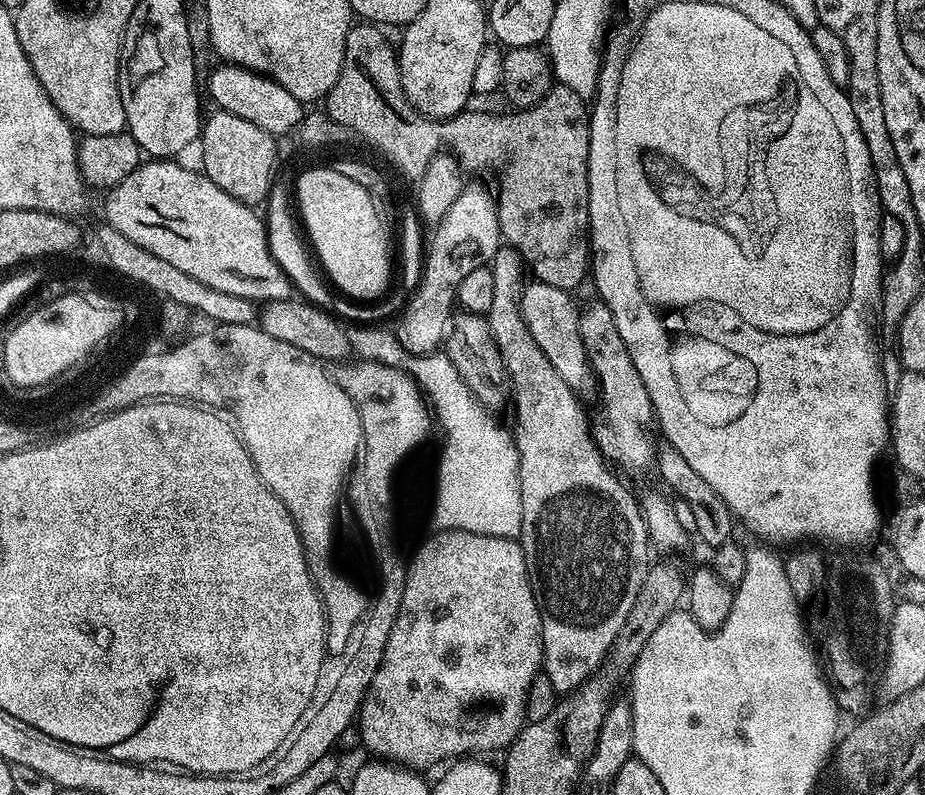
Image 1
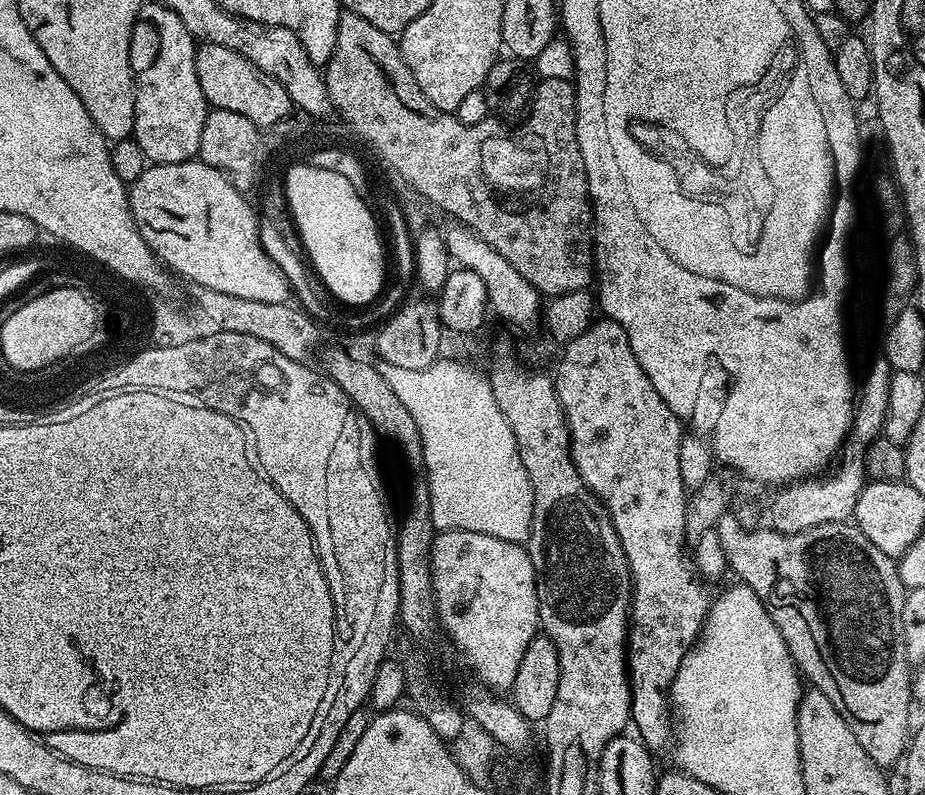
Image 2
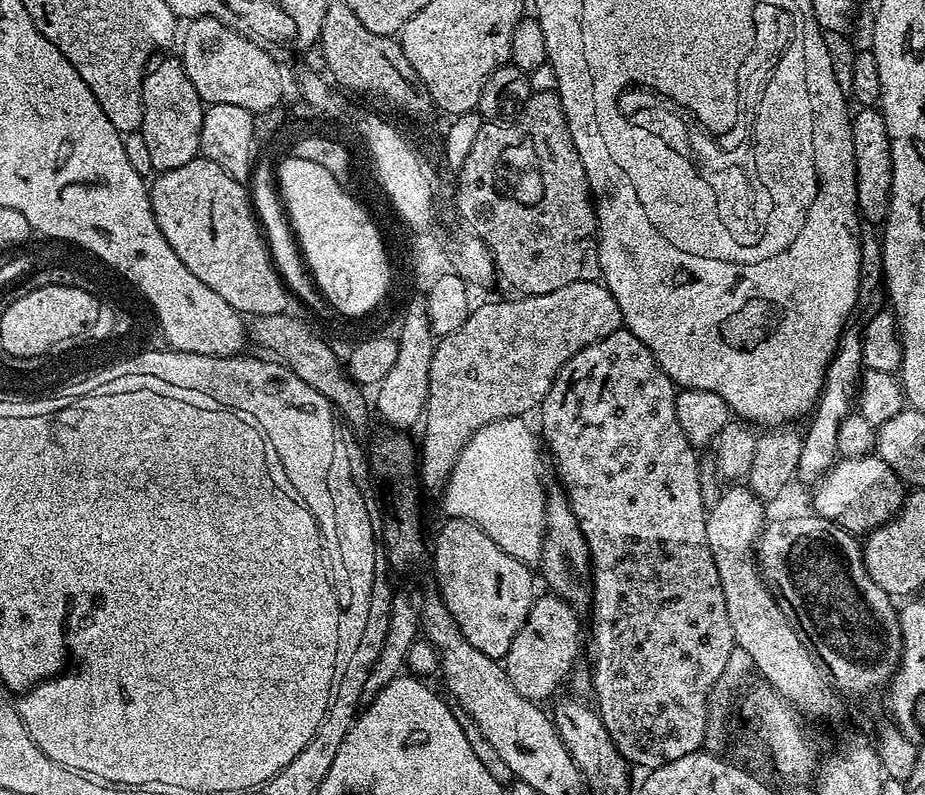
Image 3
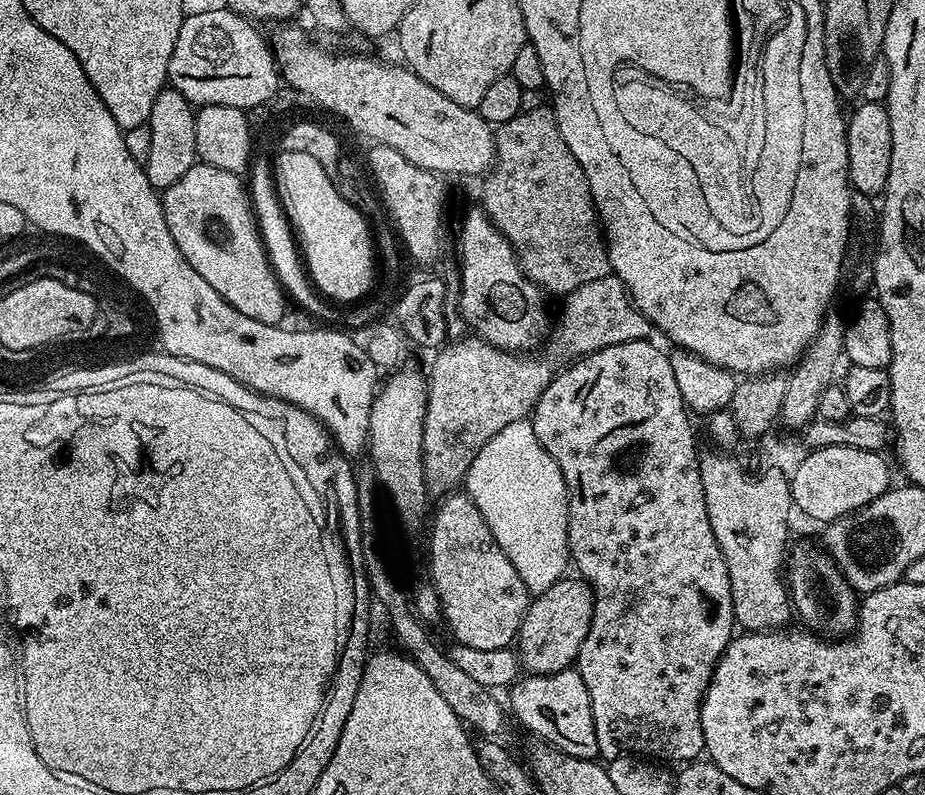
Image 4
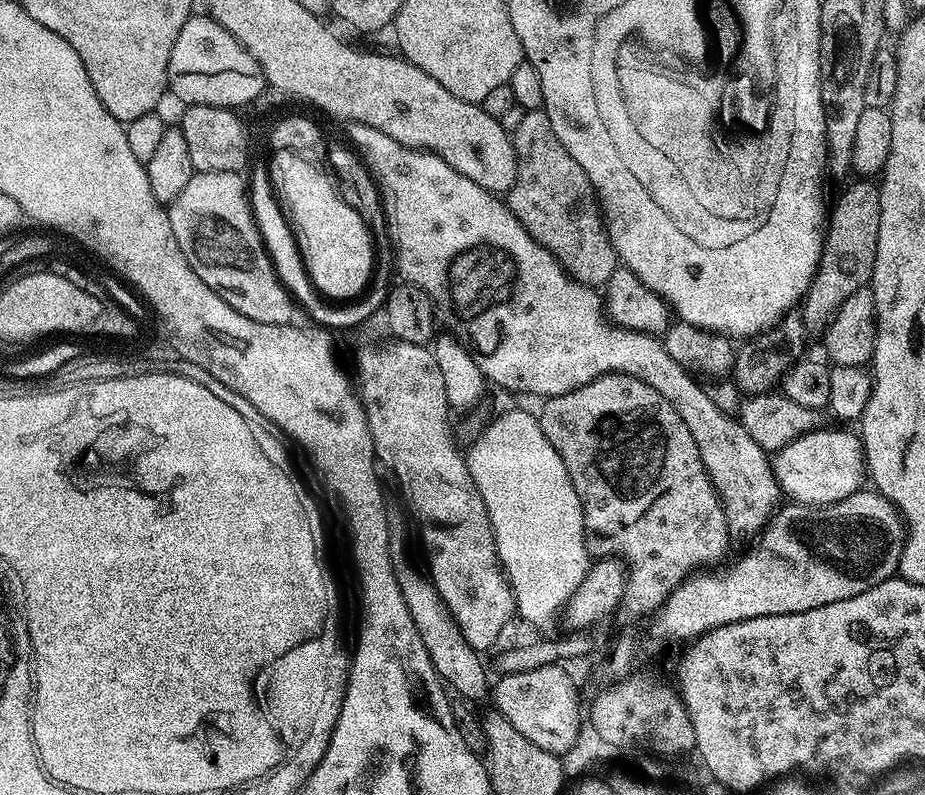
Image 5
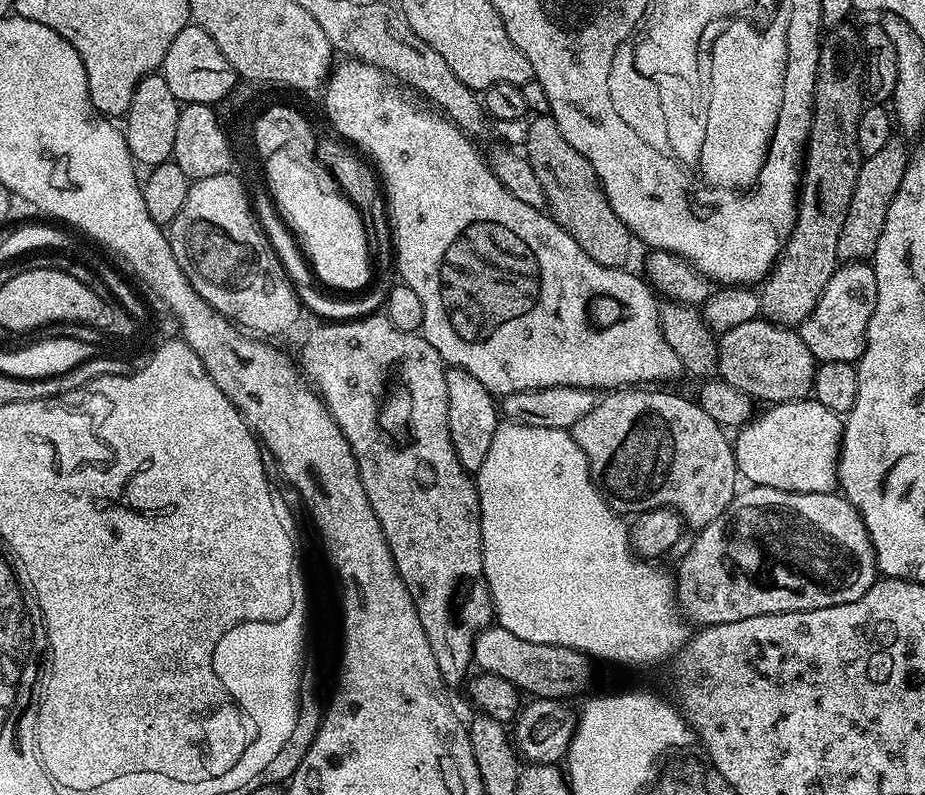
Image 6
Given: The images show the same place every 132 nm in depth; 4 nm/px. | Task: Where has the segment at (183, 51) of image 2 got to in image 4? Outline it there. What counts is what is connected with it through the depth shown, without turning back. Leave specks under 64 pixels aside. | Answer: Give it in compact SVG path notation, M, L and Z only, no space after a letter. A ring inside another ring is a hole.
M168 86L154 98L154 110L150 110L148 129L150 130L150 154L146 158L144 173L152 187L163 190L174 186L186 170L197 163L196 143L194 142L194 122L196 113L194 105L181 92Z

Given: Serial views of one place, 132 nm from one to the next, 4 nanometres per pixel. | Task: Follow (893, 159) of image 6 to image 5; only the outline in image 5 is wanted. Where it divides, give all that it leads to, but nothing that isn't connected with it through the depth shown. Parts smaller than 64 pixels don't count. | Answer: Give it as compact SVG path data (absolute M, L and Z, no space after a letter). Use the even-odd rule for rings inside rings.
M856 178L853 181L827 213L820 265L816 267L816 277L802 302L804 325L812 334L823 333L842 302L860 288L869 287L872 282L874 262L878 258L878 222L882 222L880 186L872 178Z

